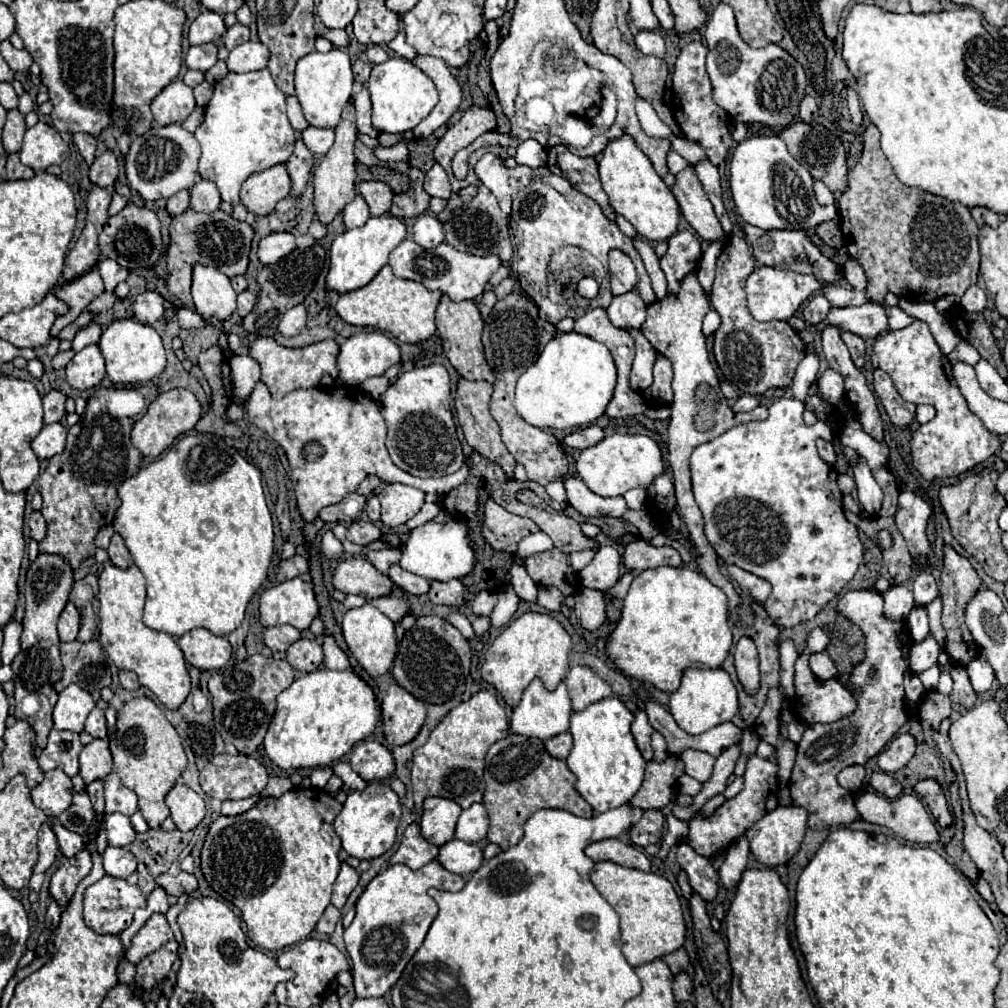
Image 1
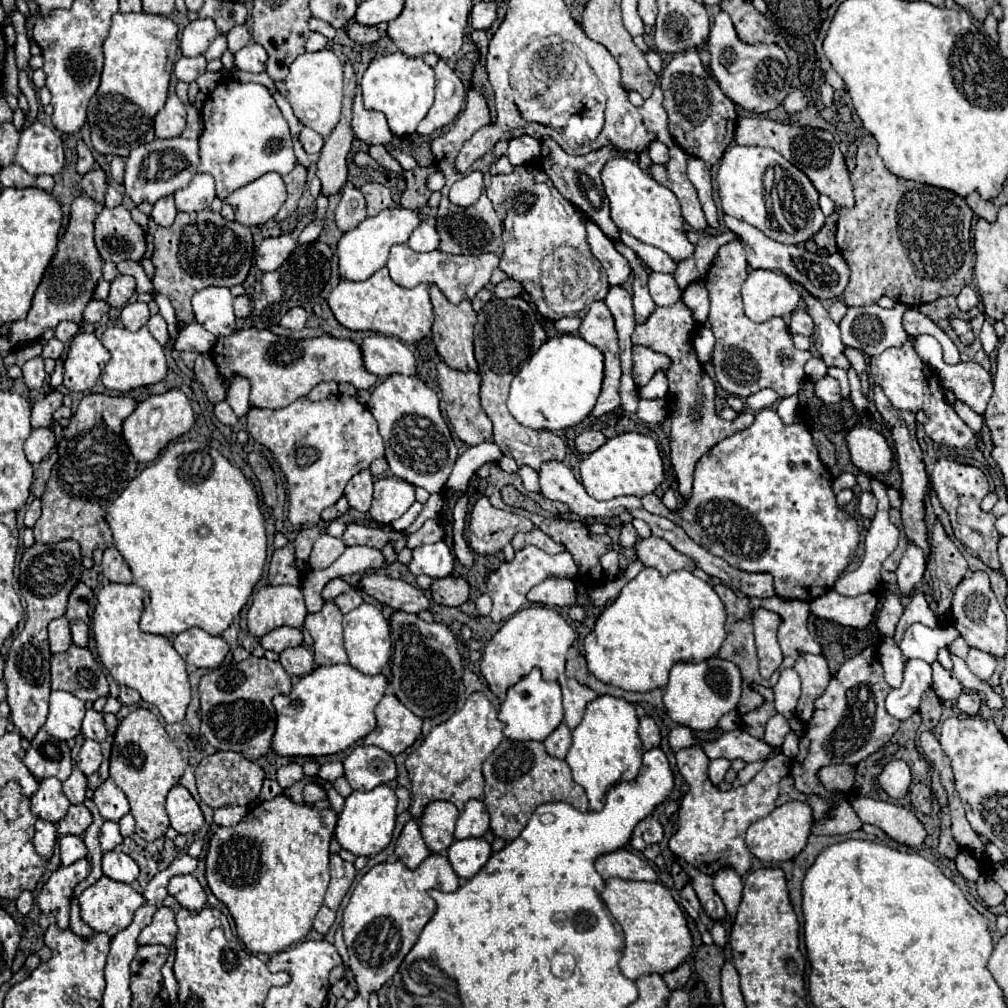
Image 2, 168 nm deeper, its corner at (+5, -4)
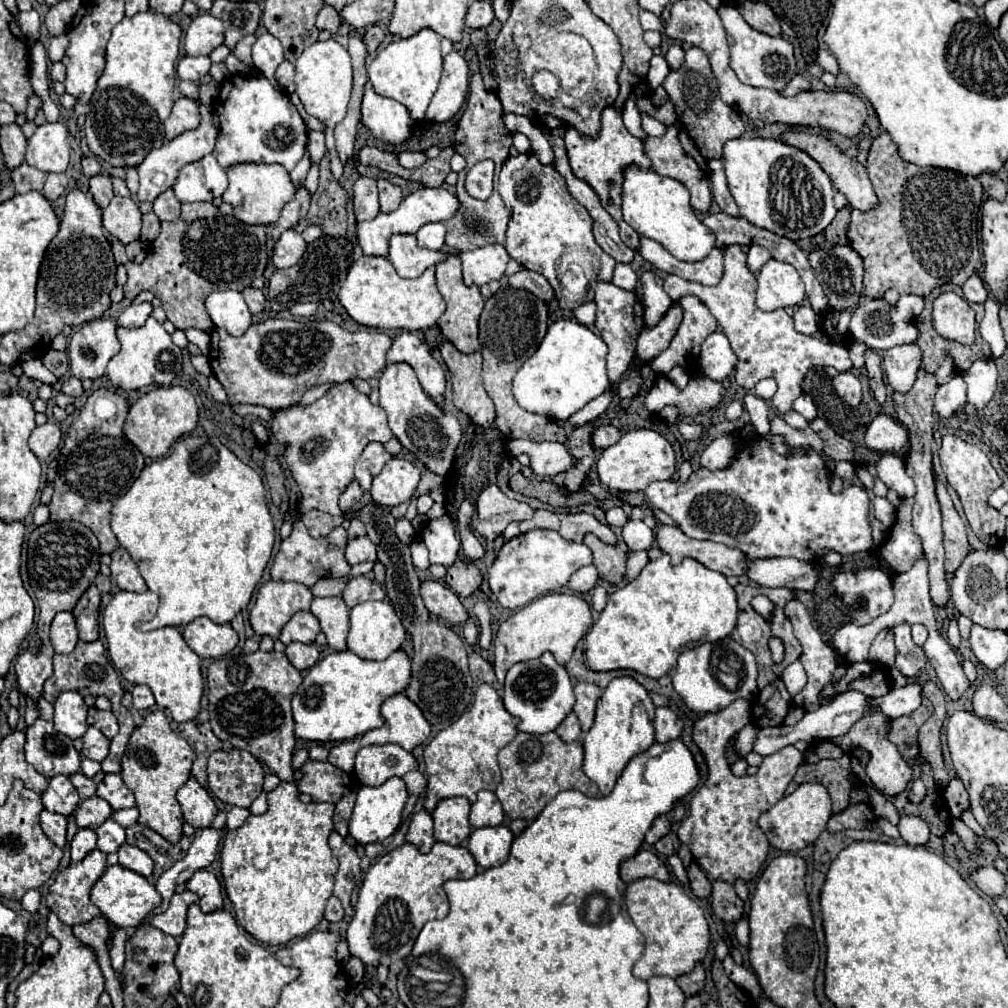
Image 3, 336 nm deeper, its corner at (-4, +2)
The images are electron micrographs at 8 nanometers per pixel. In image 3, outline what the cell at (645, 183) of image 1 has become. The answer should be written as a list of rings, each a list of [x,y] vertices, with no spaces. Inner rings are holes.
[[[628,166],[624,170],[624,220],[646,238],[662,244],[674,258],[684,262],[704,260],[716,246],[716,236],[708,226],[704,226],[690,206],[690,192],[686,186],[674,178],[658,176],[654,170],[642,170],[638,166]]]

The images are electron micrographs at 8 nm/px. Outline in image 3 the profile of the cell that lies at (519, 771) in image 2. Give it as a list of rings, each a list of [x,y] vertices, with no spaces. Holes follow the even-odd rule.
[[[518,732],[518,736],[500,750],[498,764],[502,770],[502,782],[496,788],[496,796],[504,806],[504,812],[516,820],[534,820],[552,798],[568,788],[580,790],[586,796],[598,796],[598,786],[582,772],[584,748],[582,742],[564,742],[556,732],[542,736]]]

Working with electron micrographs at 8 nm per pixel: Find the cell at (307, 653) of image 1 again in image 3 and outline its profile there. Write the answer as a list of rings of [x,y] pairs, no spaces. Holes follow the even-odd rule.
[[[292,642],[286,646],[286,656],[296,670],[308,670],[318,662],[318,648],[316,644]]]

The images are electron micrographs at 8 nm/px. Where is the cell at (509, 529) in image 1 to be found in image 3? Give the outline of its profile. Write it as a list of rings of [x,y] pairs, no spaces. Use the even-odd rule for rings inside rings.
[[[490,484],[482,490],[476,506],[478,514],[472,522],[472,528],[478,530],[486,540],[500,536],[510,522],[522,522],[526,518],[532,518],[534,514],[534,510],[526,502],[508,498],[496,484]]]

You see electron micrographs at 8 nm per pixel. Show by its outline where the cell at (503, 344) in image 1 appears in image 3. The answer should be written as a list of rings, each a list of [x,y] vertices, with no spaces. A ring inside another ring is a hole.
[[[506,286],[486,300],[484,312],[480,316],[480,344],[482,344],[480,350],[484,356],[482,382],[496,406],[494,426],[510,440],[528,438],[536,442],[544,442],[544,440],[566,442],[564,428],[558,422],[550,418],[546,420],[546,416],[526,412],[524,408],[518,406],[518,402],[512,396],[514,374],[536,352],[546,330],[548,330],[548,306],[544,300],[538,300],[532,292]]]

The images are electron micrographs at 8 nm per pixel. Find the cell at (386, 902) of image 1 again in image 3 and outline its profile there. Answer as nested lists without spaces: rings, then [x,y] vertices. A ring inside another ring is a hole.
[[[410,842],[384,854],[368,868],[360,886],[354,908],[356,914],[346,932],[350,954],[374,968],[378,964],[390,966],[394,960],[402,960],[410,954],[422,926],[428,920],[448,914],[448,898],[442,884],[450,878],[470,878],[476,872],[478,866],[468,848],[444,842],[436,842],[428,854],[418,852],[418,848]]]

